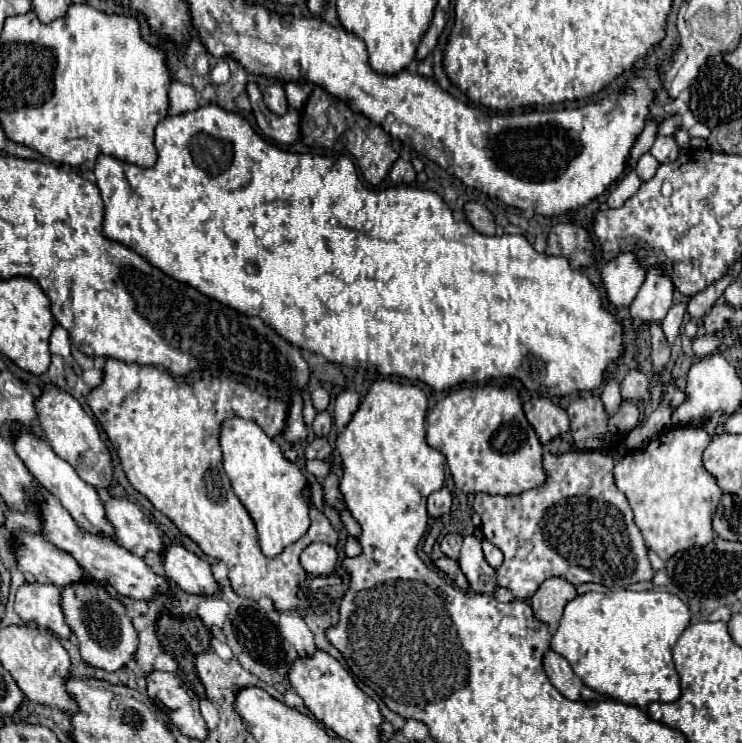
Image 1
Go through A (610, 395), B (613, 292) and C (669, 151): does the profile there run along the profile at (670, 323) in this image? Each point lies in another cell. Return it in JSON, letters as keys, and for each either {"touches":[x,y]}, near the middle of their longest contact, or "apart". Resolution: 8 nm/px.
{"A":"apart","B":"apart","C":"apart"}

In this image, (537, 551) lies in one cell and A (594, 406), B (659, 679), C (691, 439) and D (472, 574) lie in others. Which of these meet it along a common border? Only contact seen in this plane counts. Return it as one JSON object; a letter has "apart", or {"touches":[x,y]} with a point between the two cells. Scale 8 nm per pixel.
{"A":{"touches":[592,449]},"B":{"touches":[618,590]},"C":{"touches":[629,505]},"D":{"touches":[495,578]}}

